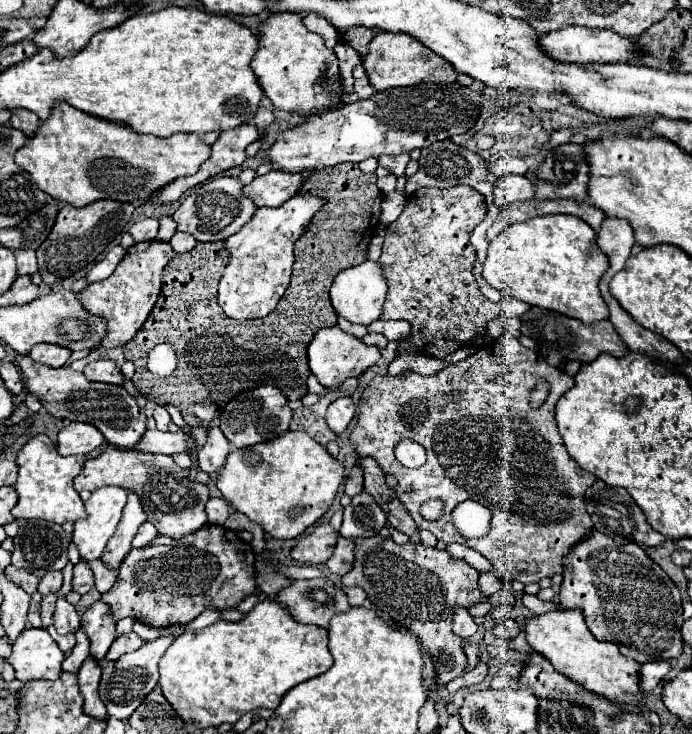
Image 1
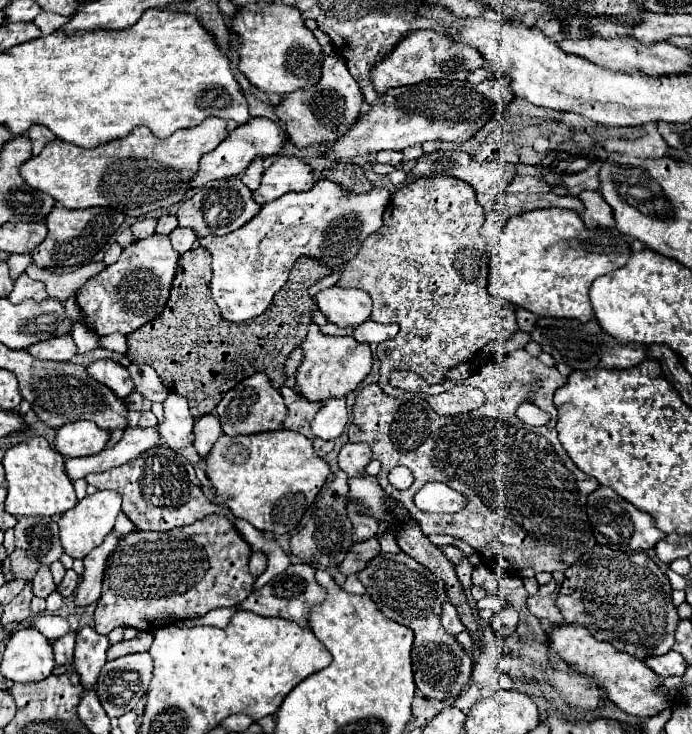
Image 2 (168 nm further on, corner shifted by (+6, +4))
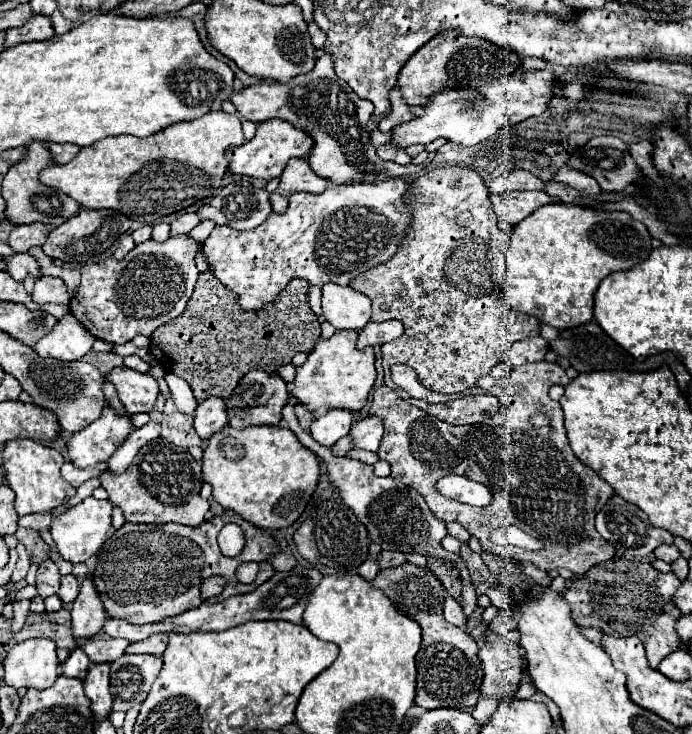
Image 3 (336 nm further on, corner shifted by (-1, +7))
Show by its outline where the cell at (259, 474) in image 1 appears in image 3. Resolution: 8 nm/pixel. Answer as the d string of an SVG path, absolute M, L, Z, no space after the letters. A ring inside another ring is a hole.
M224 426L208 440L202 460L204 480L212 484L214 500L238 512L262 530L280 530L294 524L304 512L320 480L320 458L300 444L296 434L280 426L236 430Z

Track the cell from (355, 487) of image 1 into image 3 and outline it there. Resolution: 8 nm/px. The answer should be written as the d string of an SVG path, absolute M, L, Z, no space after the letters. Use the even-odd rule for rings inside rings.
M366 416L360 422L354 422L350 436L354 442L354 448L362 448L362 450L370 450L376 452L382 440L382 422L376 416Z

